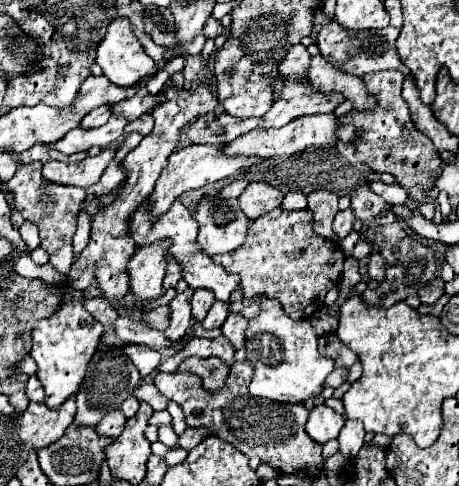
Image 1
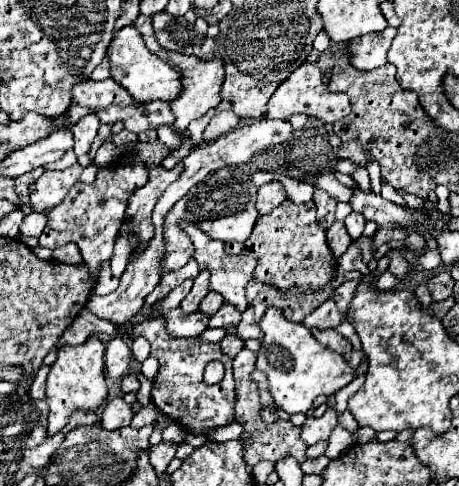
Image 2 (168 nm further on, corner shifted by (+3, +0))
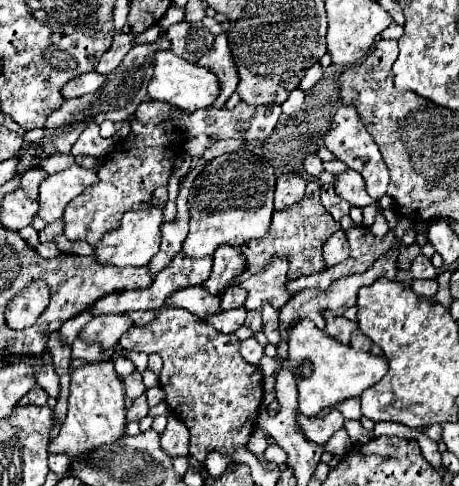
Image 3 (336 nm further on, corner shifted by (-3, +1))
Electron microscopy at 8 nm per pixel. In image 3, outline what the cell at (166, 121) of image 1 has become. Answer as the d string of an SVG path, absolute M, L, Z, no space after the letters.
M219 33L219 39L215 39L211 51L199 61L199 65L217 73L217 77L221 81L221 95L213 107L225 107L225 101L233 95L233 91L239 85L239 73L233 63L233 55L231 55L225 33Z

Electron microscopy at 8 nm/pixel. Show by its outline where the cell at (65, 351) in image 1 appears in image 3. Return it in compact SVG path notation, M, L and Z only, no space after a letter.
M111 361L85 365L75 371L71 371L71 395L69 395L69 411L67 419L63 421L61 433L57 439L51 441L49 453L65 453L69 461L91 453L93 449L101 445L115 443L119 437L125 435L125 393L123 393L123 381L115 373Z

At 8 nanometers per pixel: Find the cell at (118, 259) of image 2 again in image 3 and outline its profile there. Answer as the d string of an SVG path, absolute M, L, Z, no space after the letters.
M149 207L139 213L125 213L121 219L121 225L113 231L107 231L99 245L95 245L95 261L101 265L115 265L115 267L137 267L147 265L151 257L159 251L161 241L161 217L163 209Z

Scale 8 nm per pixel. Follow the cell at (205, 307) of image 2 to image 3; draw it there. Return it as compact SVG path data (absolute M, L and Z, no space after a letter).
M229 287L229 289L221 295L221 307L223 307L225 311L237 309L237 307L243 307L245 299L247 299L247 291L245 291L245 289L241 289L241 287Z

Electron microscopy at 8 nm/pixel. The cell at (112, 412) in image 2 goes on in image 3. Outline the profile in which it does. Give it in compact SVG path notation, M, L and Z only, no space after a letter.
M141 395L139 399L133 401L133 405L127 409L127 419L129 421L141 421L143 417L147 417L149 407L147 407L147 397Z

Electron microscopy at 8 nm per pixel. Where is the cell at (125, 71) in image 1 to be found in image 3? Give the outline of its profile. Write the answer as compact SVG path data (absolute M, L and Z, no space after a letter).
M163 51L155 55L155 73L149 83L149 97L155 101L169 101L171 105L179 105L183 111L197 111L197 109L207 109L215 103L219 97L219 79L211 69L191 65L177 57L173 51Z

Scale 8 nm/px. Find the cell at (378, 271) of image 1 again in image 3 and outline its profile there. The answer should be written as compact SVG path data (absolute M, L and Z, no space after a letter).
M419 255L415 259L415 265L411 265L411 275L413 279L437 279L439 269L433 267L431 259L427 259L425 255Z

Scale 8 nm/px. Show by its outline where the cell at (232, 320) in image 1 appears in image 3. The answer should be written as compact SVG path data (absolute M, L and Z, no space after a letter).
M265 305L263 307L263 325L265 325L265 337L269 339L269 343L273 343L273 345L277 345L279 343L279 321L277 321L277 315L279 315L279 311L275 309L275 307L271 307L271 305Z

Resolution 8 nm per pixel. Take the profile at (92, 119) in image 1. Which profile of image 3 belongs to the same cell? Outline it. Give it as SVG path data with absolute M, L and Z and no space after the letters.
M87 125L87 129L81 133L77 143L71 149L71 155L93 155L93 157L103 157L111 153L115 141L113 139L103 139L99 135L99 125Z

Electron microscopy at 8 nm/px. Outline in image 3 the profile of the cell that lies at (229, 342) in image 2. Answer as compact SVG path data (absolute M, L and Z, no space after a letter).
M255 337L247 339L247 341L241 341L241 355L247 363L251 365L259 365L261 357L263 357L263 347L257 343Z

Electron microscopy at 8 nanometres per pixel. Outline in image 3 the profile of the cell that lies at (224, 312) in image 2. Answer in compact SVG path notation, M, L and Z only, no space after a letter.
M249 311L249 313L247 313L245 327L249 327L253 333L261 333L261 331L263 331L263 319L261 319L261 313L259 313L259 311Z

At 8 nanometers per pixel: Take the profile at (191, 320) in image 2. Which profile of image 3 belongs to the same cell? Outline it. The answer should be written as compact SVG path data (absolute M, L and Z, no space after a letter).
M239 307L235 311L217 313L215 317L209 317L207 323L213 325L221 333L235 333L245 323L245 317L247 317L247 309L245 307Z

